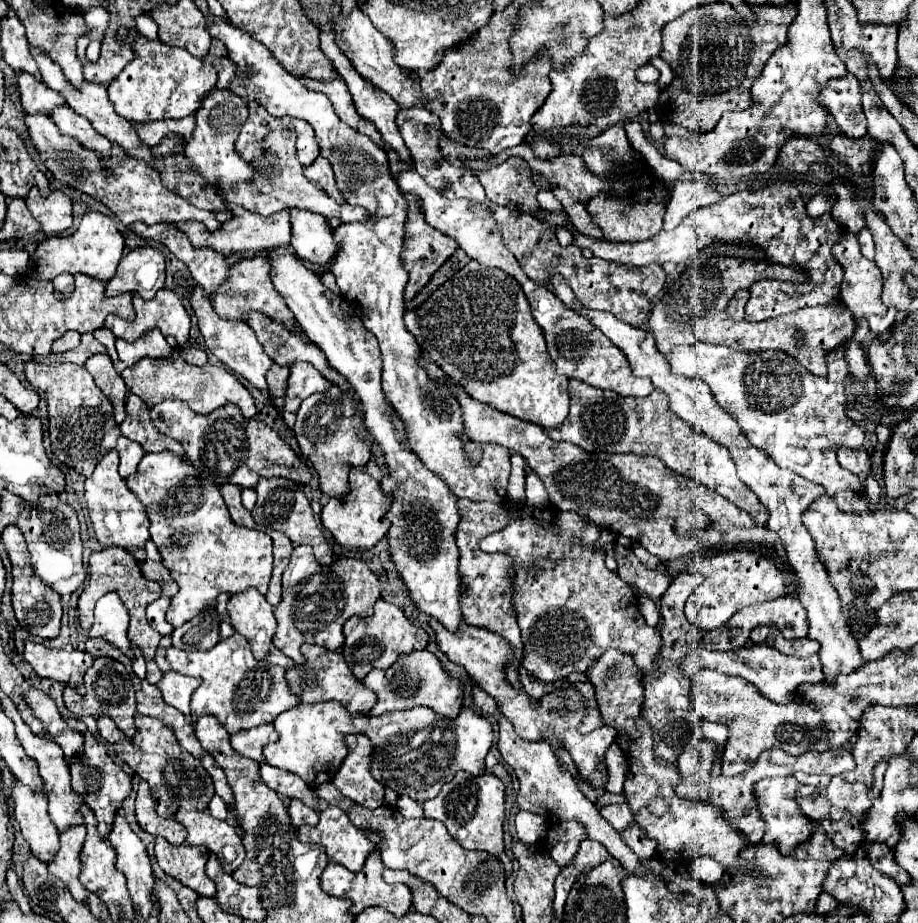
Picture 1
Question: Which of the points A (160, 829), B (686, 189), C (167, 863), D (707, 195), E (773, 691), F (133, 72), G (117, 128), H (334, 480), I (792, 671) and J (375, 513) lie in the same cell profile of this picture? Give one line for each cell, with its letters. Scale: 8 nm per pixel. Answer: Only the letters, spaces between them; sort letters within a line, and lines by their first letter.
A
B D
C
E I
F
G
H
J

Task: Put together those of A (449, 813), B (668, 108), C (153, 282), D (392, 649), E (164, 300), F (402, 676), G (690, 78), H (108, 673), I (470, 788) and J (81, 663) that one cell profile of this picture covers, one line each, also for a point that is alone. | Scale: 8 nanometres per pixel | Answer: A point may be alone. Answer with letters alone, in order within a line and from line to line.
A I
B G
C
D
E
F
H
J

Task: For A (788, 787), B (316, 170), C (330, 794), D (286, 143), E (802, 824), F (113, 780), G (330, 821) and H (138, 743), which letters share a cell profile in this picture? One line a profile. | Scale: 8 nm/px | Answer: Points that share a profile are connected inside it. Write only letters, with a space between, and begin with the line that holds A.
A E
B
C
D
F
G
H

